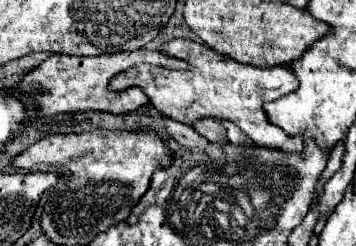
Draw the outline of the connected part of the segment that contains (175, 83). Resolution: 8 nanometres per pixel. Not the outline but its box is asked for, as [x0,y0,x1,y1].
[110,38,304,154]

